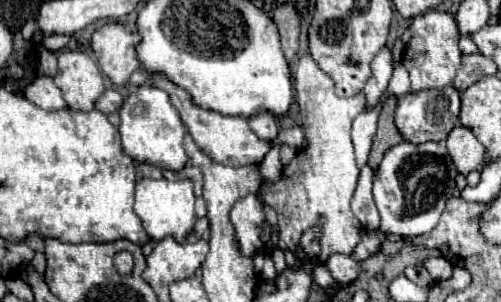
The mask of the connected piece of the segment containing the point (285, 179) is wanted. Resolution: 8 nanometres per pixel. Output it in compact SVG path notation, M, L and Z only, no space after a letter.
M304 54L298 58L298 62L294 66L294 86L296 86L296 102L298 102L300 114L302 114L302 126L306 128L306 148L298 150L296 158L288 166L284 166L278 182L262 182L262 186L258 190L258 198L278 212L276 248L280 248L284 252L290 250L294 256L302 258L302 252L298 250L300 238L302 238L304 230L318 226L322 230L322 236L320 236L320 252L316 254L316 260L326 262L332 254L352 254L354 248L362 240L362 224L350 210L350 200L356 190L356 182L358 182L358 174L360 174L360 170L356 166L356 158L354 158L350 132L352 132L354 118L366 108L366 96L364 96L364 92L358 92L350 98L336 96L332 78L316 66L316 62L312 60L310 54Z

